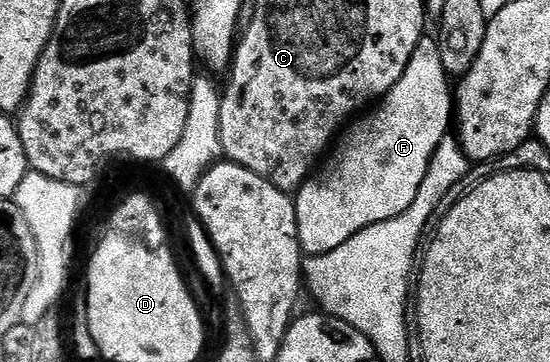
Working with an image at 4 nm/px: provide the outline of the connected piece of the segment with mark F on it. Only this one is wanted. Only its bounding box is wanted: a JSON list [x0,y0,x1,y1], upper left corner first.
[294,37,456,256]

